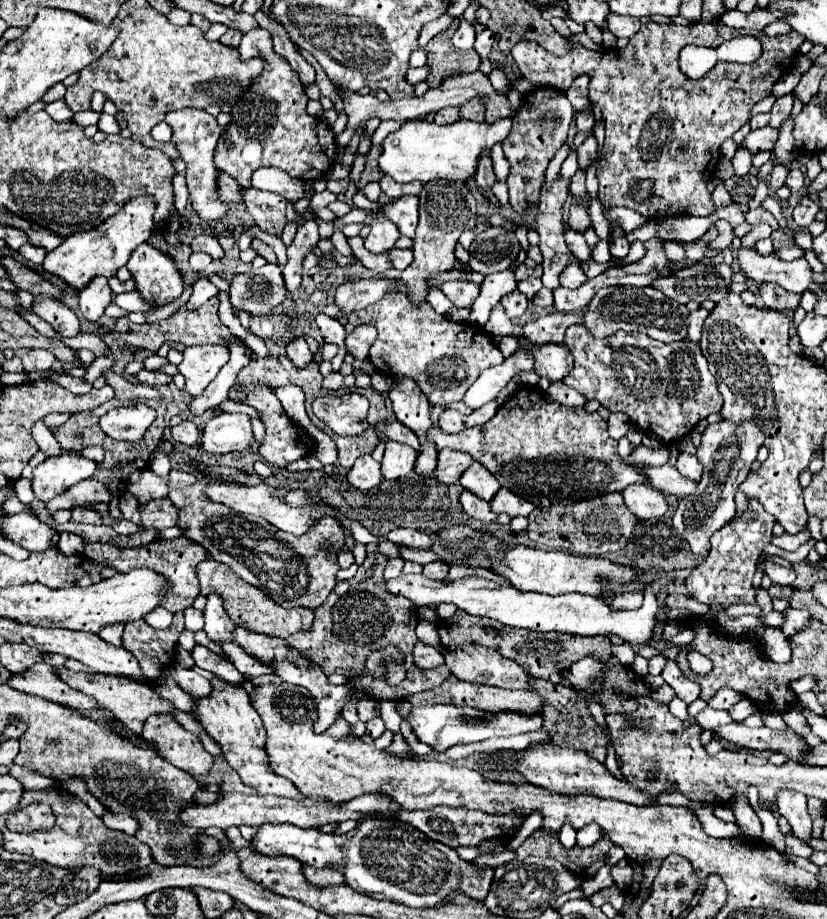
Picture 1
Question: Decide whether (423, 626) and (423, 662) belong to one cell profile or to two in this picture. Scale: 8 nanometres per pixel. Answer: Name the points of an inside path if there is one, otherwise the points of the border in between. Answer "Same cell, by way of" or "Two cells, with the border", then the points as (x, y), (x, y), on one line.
Two cells, with the border (419, 641), (422, 641), (427, 645), (432, 645), (433, 647), (436, 647), (438, 651), (443, 652)

